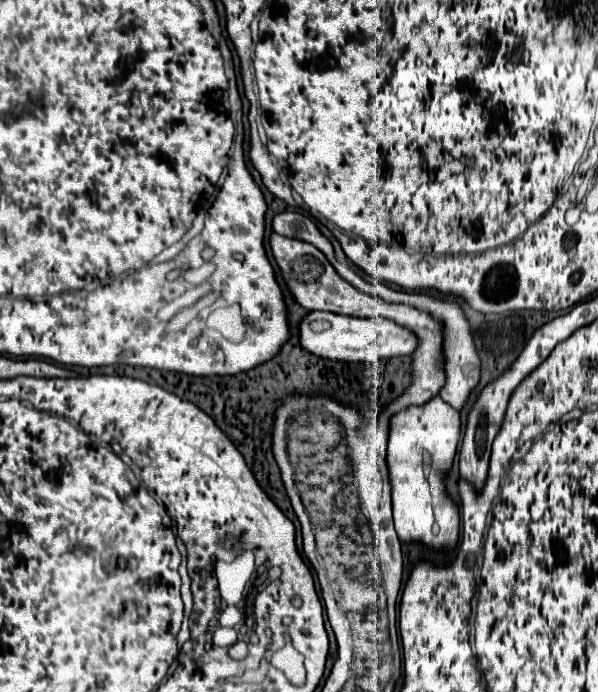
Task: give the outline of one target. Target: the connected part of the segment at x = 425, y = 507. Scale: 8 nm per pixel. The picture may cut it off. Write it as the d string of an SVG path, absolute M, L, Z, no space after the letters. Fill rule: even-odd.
M440 396L424 406L410 406L390 422L388 470L392 482L394 524L402 542L420 542L432 550L452 550L460 536L460 508L446 492L444 480L452 468L460 444L460 412ZM422 450L432 454L430 470L424 470Z

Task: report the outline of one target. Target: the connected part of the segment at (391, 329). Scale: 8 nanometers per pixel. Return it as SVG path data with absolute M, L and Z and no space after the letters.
M310 312L300 324L300 344L304 350L330 360L342 362L370 362L378 364L382 358L410 356L418 348L416 334L402 328L388 318L350 318L334 312Z

